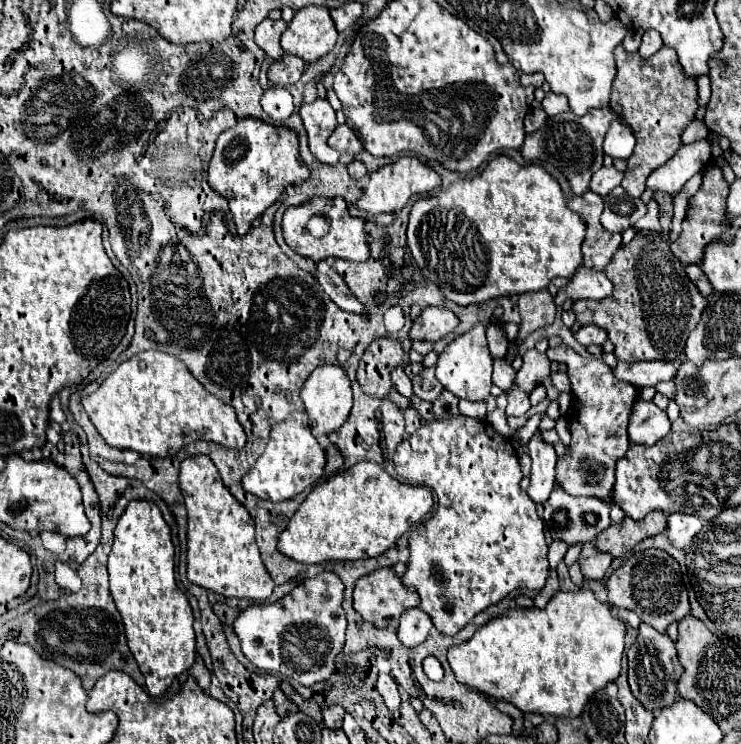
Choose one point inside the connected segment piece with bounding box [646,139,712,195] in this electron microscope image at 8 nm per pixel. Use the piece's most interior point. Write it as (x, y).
(690, 159)

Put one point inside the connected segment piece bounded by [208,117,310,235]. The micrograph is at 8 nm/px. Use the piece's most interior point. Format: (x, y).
(253, 162)

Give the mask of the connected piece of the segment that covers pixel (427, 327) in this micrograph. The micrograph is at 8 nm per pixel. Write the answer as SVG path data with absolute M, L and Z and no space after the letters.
M424 307L418 321L412 323L410 339L436 343L458 327L460 319L444 307Z

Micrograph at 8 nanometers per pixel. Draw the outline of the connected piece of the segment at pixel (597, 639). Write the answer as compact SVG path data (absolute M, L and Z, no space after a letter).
M590 589L558 591L544 609L538 607L516 607L506 615L490 619L482 625L470 641L452 645L448 649L448 663L456 679L476 691L504 699L516 705L520 711L540 713L546 717L578 717L582 715L588 699L594 691L606 687L622 671L626 625L612 617L610 607L596 599Z

